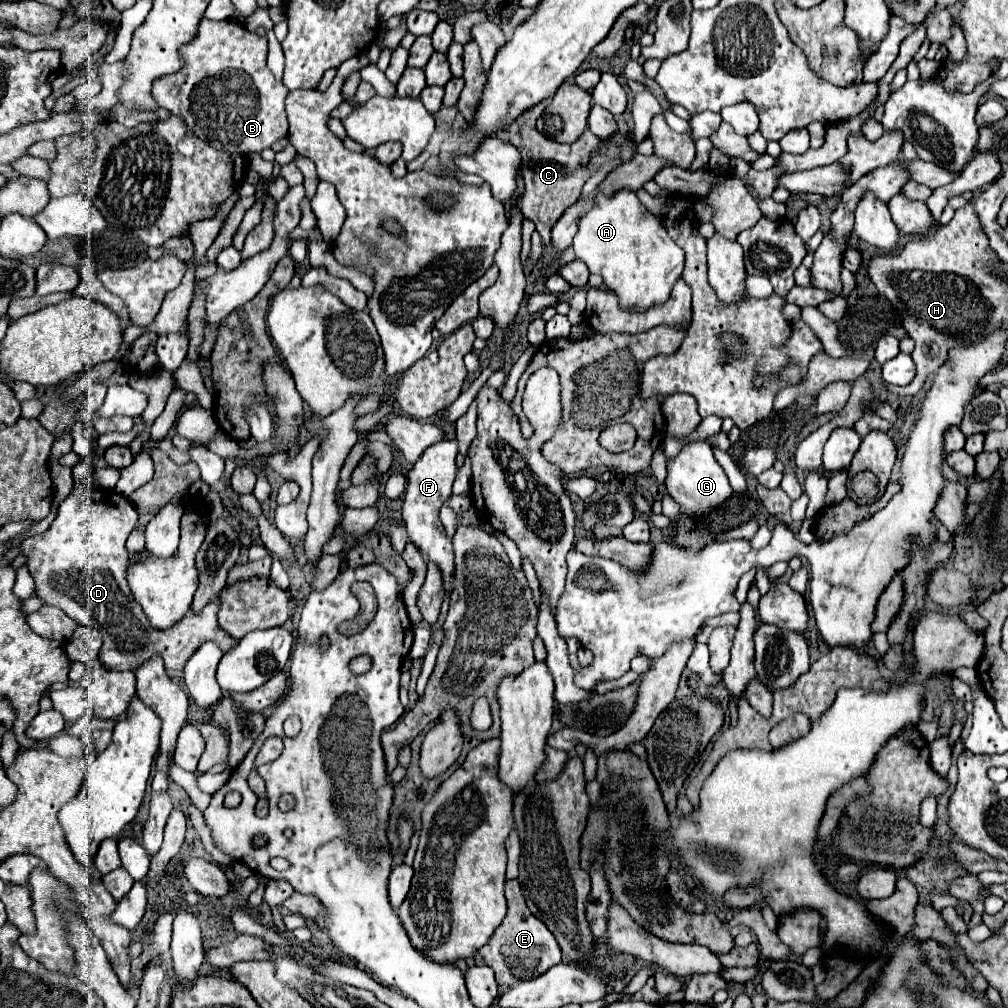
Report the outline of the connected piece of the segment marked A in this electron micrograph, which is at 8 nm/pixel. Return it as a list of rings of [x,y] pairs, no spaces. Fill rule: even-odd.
[[[630,190],[616,192],[610,198],[598,196],[596,206],[580,220],[572,246],[574,246],[576,258],[582,260],[592,274],[600,274],[604,278],[606,288],[618,296],[620,308],[628,312],[634,312],[634,310],[644,312],[650,306],[664,304],[670,298],[674,282],[680,278],[684,270],[684,250],[678,244],[674,244],[674,240],[662,228],[660,220],[652,216],[646,210],[646,206],[636,198],[636,194]]]

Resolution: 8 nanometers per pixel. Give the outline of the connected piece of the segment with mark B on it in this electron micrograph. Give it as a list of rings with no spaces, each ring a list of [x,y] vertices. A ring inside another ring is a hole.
[[[202,18],[198,36],[194,38],[194,42],[182,46],[180,54],[186,60],[186,64],[176,74],[158,78],[154,82],[152,96],[160,108],[166,108],[174,116],[180,116],[200,140],[208,142],[212,148],[230,154],[250,154],[270,148],[276,140],[288,134],[284,100],[290,90],[280,80],[276,80],[270,68],[266,66],[266,54],[268,54],[266,38],[258,36],[256,32],[248,32],[236,20],[216,22]]]

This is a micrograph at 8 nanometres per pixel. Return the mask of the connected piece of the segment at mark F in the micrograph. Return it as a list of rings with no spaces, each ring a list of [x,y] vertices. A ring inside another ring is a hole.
[[[442,440],[434,446],[430,446],[408,472],[408,486],[406,486],[404,504],[402,504],[402,520],[404,520],[404,524],[408,524],[408,538],[420,548],[420,552],[426,560],[434,560],[438,566],[442,566],[444,590],[452,588],[454,550],[452,550],[452,540],[446,538],[438,512],[452,494],[452,484],[454,484],[454,476],[456,476],[456,454],[458,454],[456,440]]]

